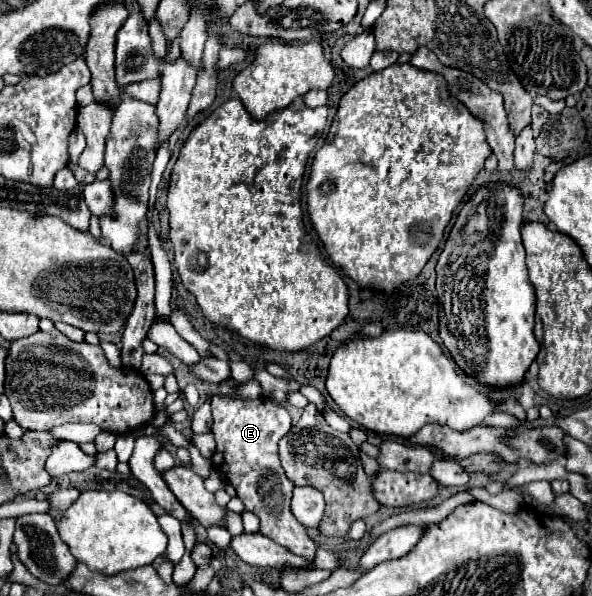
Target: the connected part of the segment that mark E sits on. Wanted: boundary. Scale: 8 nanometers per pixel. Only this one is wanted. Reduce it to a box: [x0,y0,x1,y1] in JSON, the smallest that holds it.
[211,396,317,568]

